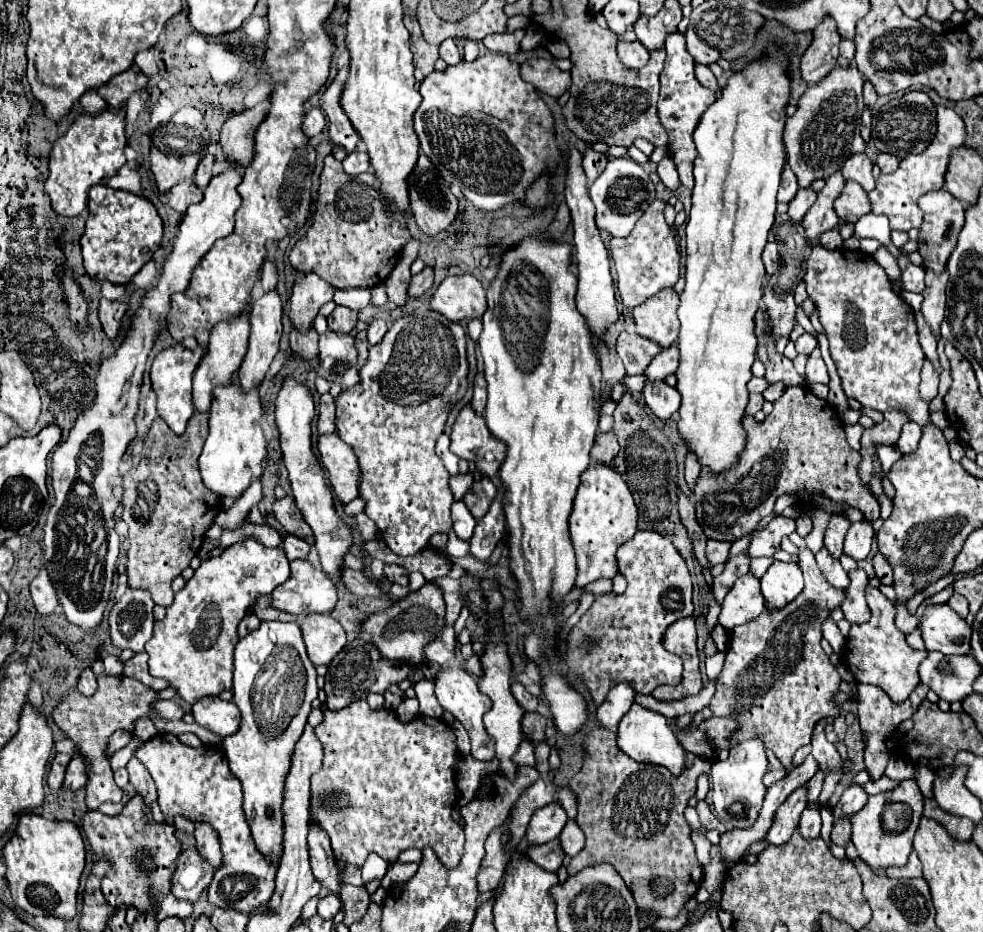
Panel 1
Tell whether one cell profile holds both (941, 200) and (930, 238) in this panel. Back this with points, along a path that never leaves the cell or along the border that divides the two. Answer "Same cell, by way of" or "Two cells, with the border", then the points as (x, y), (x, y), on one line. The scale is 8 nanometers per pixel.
Same cell, by way of (940, 221)

